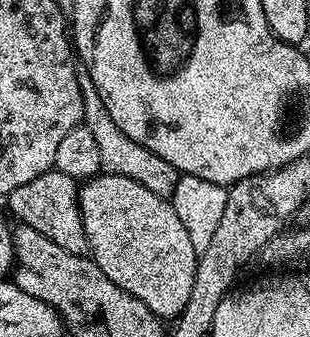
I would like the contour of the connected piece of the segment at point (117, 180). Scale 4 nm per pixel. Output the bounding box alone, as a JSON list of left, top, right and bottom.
[77,173,197,321]

